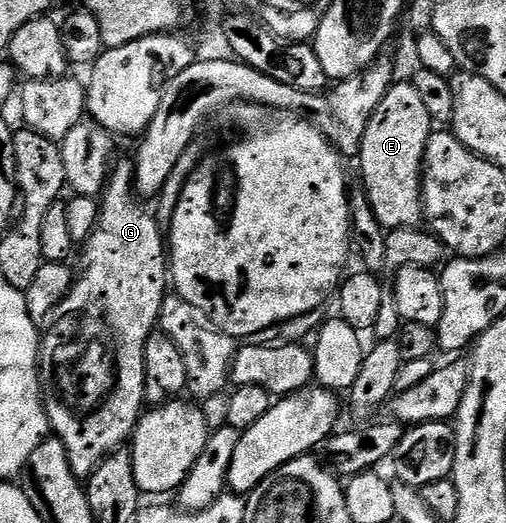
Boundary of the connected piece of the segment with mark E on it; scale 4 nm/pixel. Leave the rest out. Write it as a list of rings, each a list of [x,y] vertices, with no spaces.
[[[392,82],[385,93],[381,105],[369,117],[369,129],[365,129],[365,137],[361,141],[361,149],[357,156],[359,171],[363,174],[362,190],[367,193],[367,200],[384,229],[397,227],[419,227],[424,222],[423,214],[423,158],[427,152],[427,144],[433,134],[433,120],[429,109],[421,102],[414,82]]]

